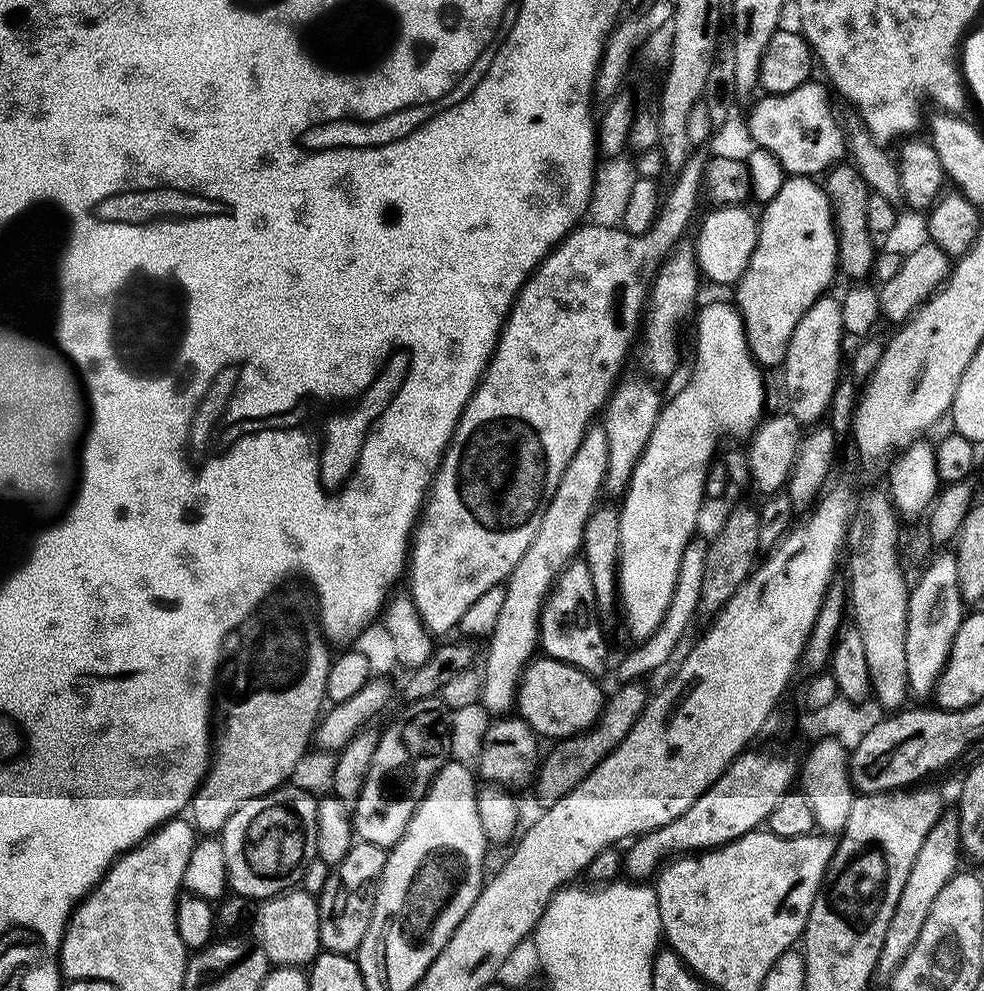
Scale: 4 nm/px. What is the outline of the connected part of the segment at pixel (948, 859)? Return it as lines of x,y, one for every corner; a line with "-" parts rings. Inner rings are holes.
948,810
940,815
930,834
926,834
918,850
918,858
914,858
914,866
910,866
910,878
906,878
906,886
902,886
902,898
898,898
898,906
894,906
894,918
890,918
890,930
886,930
886,942
882,942
879,967
881,973
895,972
897,966
906,958
918,934
922,934
922,922
926,922
926,914
930,914
934,898
938,898
942,886
955,876
961,867
960,856
962,857
960,818
955,811

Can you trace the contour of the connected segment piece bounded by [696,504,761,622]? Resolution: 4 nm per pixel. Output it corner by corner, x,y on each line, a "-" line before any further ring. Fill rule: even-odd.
740,504
737,508
732,508
728,512
728,517
724,520
724,525
721,526
720,529
716,532
716,537
711,541
710,539
707,541
706,547
704,549
704,573
702,574
702,586
700,587
700,601
696,603
696,611
698,613
699,619
704,619
704,622
711,621
713,617
715,617
717,612
721,612
726,606
726,602
730,602
730,598
734,598
734,594
736,591
740,589
741,584
744,583
745,580
748,579
752,574
752,569
757,567
758,564
758,556
756,560
756,552
759,553
761,551
760,546
760,514
759,511
755,507
751,508
748,504

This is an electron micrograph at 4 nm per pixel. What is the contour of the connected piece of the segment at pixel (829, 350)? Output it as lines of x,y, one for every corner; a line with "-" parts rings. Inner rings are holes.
821,296
814,306
804,312
791,334
784,355
782,371
788,402
786,408
801,426
812,426
823,419
842,375
842,338
845,339
846,333
841,318
841,303
837,297
834,299
831,296

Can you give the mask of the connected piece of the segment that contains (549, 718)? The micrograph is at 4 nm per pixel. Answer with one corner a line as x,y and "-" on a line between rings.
541,655
528,661
520,677
520,687
516,689
514,708
537,737
544,739
545,736
549,742
557,742
589,731
599,719
605,701
606,695
593,673

